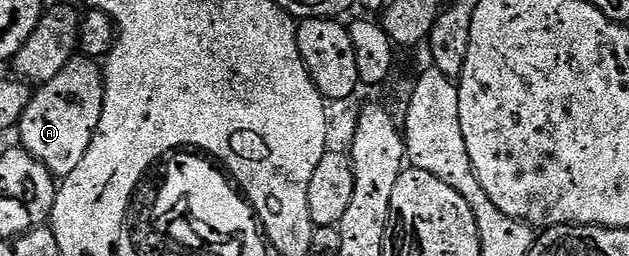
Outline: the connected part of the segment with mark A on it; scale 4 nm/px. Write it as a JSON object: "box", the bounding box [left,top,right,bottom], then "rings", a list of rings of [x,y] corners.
{"box":[16,57,104,176],"rings":[[[88,57],[72,60],[59,74],[52,76],[43,86],[30,95],[30,102],[23,110],[16,125],[16,133],[22,146],[31,154],[33,161],[43,162],[58,176],[74,171],[90,143],[90,136],[98,125],[100,94],[104,85],[104,74],[97,61]]]}

